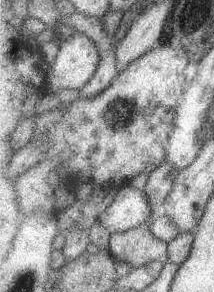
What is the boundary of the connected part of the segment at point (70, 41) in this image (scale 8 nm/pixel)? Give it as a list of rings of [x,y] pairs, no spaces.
[[[76,31],[74,37],[62,38],[57,62],[49,74],[50,92],[65,88],[82,91],[95,77],[100,64],[101,51],[89,35]]]

